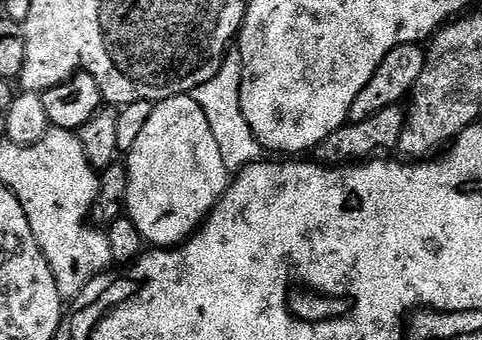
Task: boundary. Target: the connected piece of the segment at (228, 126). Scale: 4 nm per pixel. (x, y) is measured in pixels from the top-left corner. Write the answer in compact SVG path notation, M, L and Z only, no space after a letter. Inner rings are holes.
M233 46L227 52L222 62L221 70L218 71L204 86L194 89L192 96L194 101L201 106L209 121L213 138L220 147L221 158L229 172L243 171L251 163L258 163L263 155L259 141L249 129L249 122L245 120L244 112L241 110L241 78L244 76L244 58L237 46Z

